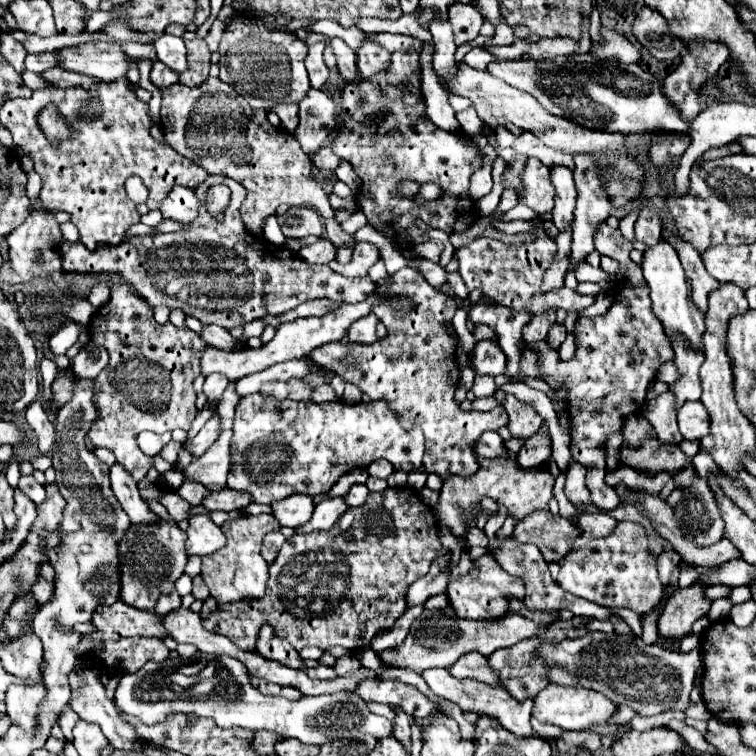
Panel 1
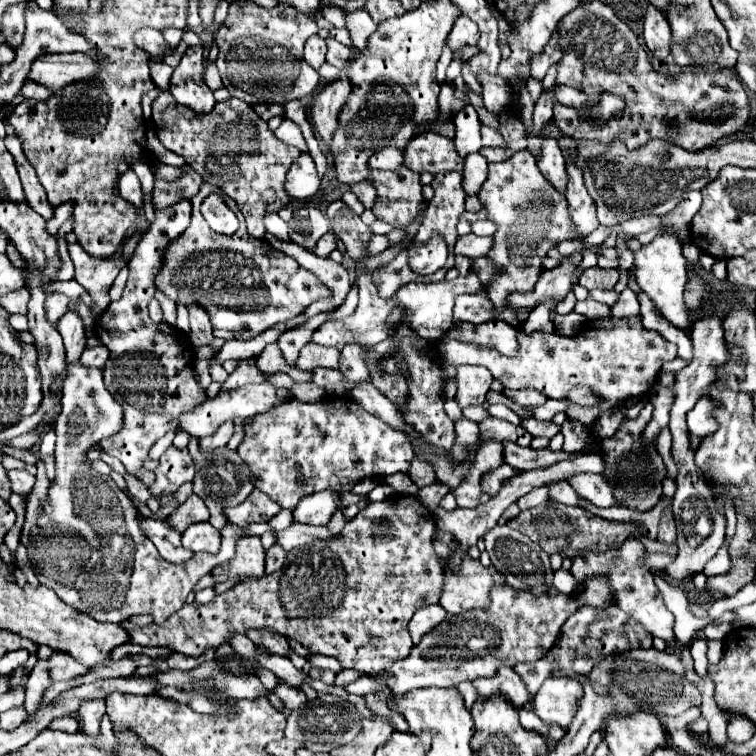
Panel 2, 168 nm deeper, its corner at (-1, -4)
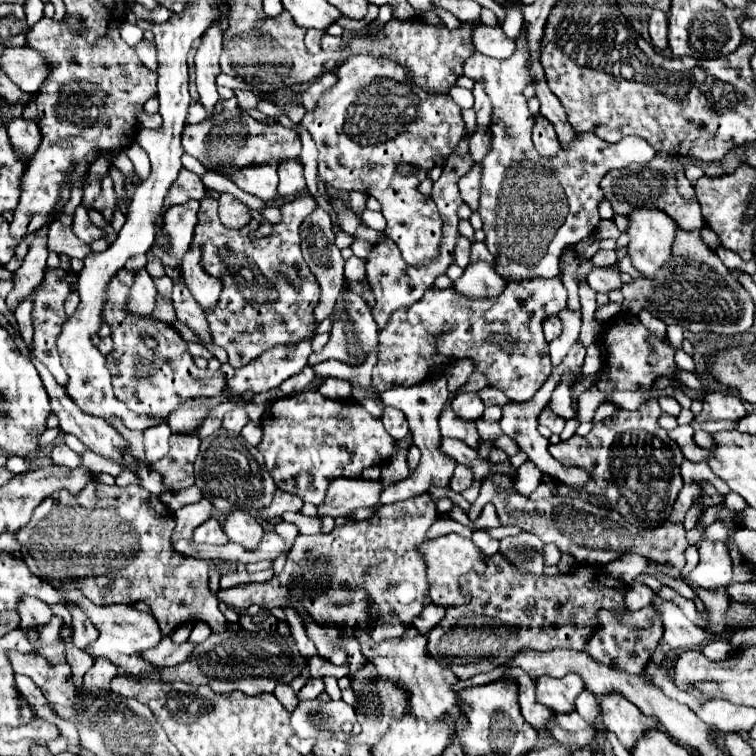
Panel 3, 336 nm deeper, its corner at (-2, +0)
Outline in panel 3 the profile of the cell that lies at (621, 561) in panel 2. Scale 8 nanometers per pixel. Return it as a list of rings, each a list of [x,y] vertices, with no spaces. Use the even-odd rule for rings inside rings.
[[[653,591],[653,599],[651,599],[651,607],[661,615],[663,621],[663,641],[673,649],[693,649],[701,643],[707,643],[711,639],[711,631],[695,625],[693,621],[689,621],[683,611],[667,599],[661,599],[655,591]]]

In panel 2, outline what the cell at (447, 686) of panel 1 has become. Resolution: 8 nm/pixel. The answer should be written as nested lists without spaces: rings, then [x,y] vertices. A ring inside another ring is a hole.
[[[528,707],[520,709],[520,723],[522,723],[522,727],[526,727],[526,729],[530,729],[530,731],[536,731],[536,733],[540,733],[540,735],[546,735],[546,733],[548,733],[548,725],[542,723]]]

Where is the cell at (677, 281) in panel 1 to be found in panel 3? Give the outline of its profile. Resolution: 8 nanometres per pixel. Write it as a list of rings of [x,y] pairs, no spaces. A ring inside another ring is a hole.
[[[657,209],[633,211],[629,215],[629,245],[633,267],[643,273],[643,277],[655,277],[655,271],[667,265],[671,259],[671,247],[677,235],[677,223]]]

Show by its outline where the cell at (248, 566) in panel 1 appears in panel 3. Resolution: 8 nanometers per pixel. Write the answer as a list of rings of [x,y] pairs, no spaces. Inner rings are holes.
[[[233,511],[223,525],[223,531],[227,533],[229,541],[243,545],[247,551],[255,551],[263,539],[263,527],[259,521],[245,513],[245,511]]]

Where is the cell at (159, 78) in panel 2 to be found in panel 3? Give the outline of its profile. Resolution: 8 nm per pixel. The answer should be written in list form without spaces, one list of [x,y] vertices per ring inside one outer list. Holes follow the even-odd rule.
[[[141,41],[137,47],[135,47],[137,55],[141,57],[141,61],[151,69],[151,71],[157,71],[157,49],[151,41]]]

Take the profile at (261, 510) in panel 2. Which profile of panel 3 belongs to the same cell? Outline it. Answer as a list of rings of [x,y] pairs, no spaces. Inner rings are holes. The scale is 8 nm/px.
[[[277,489],[275,491],[275,501],[271,501],[271,505],[255,511],[255,517],[259,521],[267,521],[267,519],[275,519],[279,517],[283,511],[299,511],[303,505],[303,501],[297,495],[291,495],[287,491]]]

